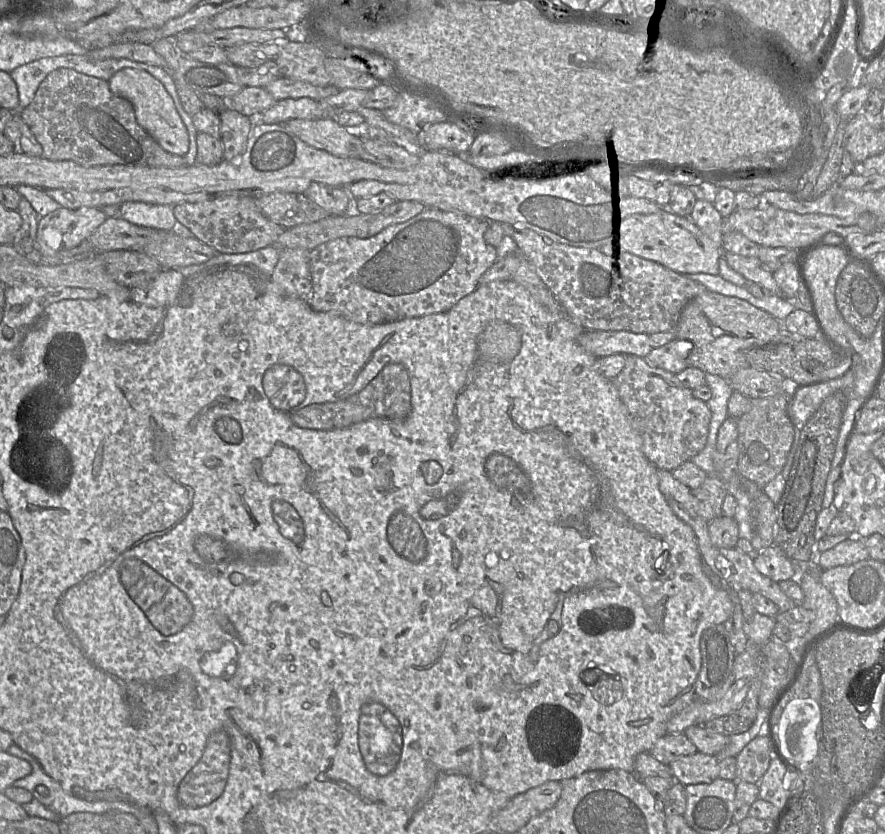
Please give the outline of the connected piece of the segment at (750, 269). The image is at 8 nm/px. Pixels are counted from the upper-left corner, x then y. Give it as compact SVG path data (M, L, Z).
M724 252L723 255L728 265L747 280L766 287L773 295L784 297L773 272L759 258L745 257L732 252Z

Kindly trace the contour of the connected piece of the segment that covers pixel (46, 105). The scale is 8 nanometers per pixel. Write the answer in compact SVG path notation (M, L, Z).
M70 68L51 71L40 83L33 100L25 108L20 109L18 116L41 145L42 157L51 161L73 161L85 167L126 165L178 168L186 166L182 156L166 152L138 124L132 104L112 93L108 81Z

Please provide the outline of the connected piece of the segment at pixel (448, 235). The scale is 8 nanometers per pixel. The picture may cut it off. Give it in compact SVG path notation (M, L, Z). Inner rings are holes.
M426 208L417 216L403 223L390 225L370 238L342 237L322 243L310 251L309 264L312 278L312 292L309 303L312 309L317 312L337 314L349 321L367 325L383 324L449 311L459 300L475 290L480 277L498 259L496 248L487 244L484 240L484 233L489 223L490 221L485 219L473 218L436 208Z

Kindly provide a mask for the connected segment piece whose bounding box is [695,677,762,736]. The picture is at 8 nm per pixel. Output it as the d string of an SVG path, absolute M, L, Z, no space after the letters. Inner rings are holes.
M761 677L755 678L755 680L751 684L751 686L747 692L747 695L746 695L746 698L745 698L743 704L741 705L741 707L739 709L737 709L733 713L714 718L714 719L708 721L704 725L695 725L695 726L705 726L709 730L712 730L714 732L717 732L717 733L720 733L720 734L723 734L726 736L740 734L740 733L748 731L751 728L751 726L753 725L753 723L756 719L756 716L757 716L757 710L758 710L758 706L759 706L758 705L758 696L760 693L761 684L762 684Z

